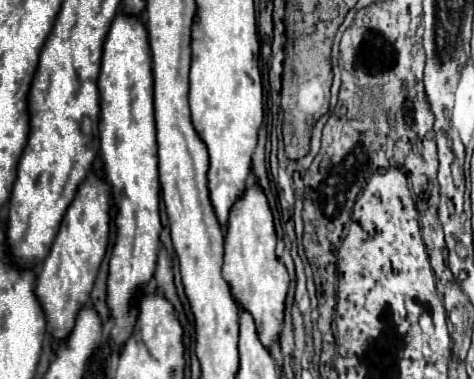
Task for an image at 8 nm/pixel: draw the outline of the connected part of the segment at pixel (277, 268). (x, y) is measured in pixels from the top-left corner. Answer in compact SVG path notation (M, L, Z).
M247 183L245 191L235 201L229 213L229 223L225 229L223 277L229 281L231 293L237 303L253 315L259 339L265 347L271 347L281 333L285 297L289 287L287 269L275 255L275 243L277 235L267 195L257 183Z

